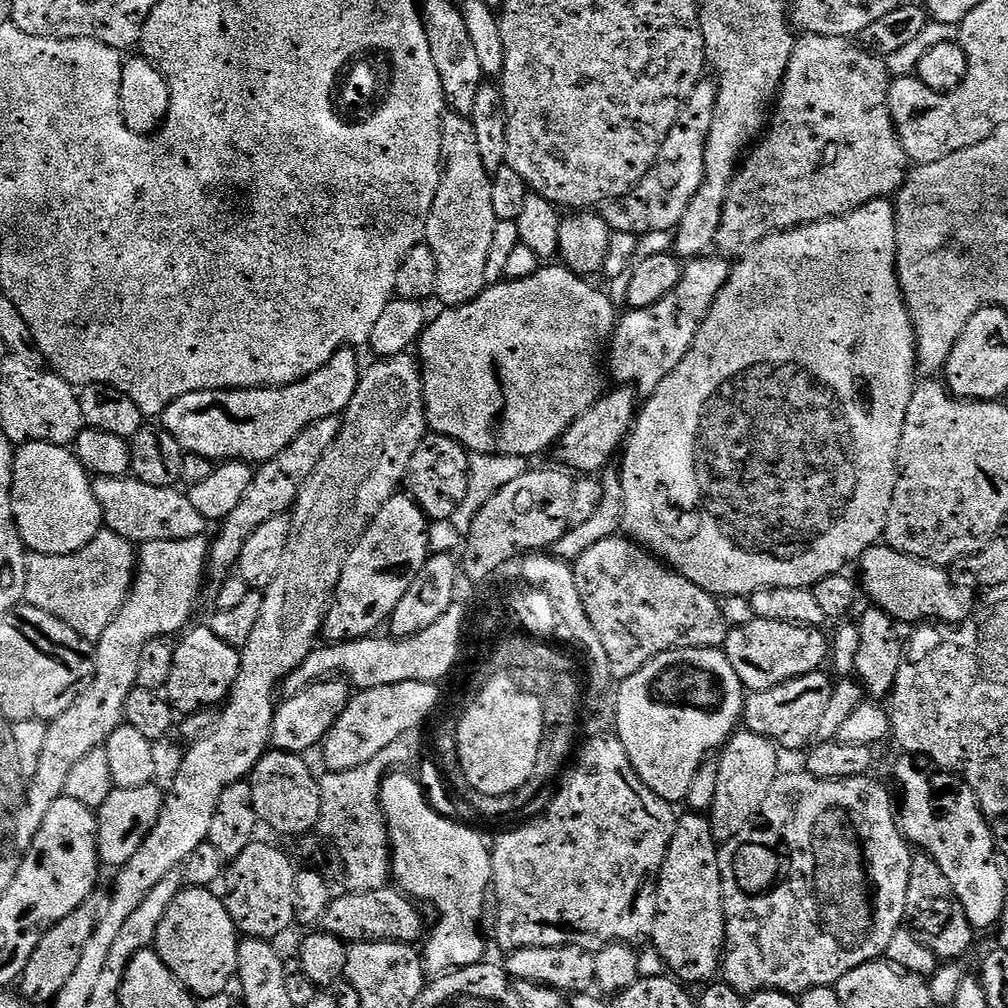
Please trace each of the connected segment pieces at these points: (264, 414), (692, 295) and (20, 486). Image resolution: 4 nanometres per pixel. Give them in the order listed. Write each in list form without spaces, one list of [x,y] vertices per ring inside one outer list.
[[[351,347],[339,348],[330,358],[330,362],[317,372],[311,372],[304,379],[286,384],[283,388],[233,388],[218,392],[191,392],[166,406],[162,417],[167,435],[180,443],[185,453],[209,462],[263,462],[274,458],[306,426],[318,422],[327,416],[340,416],[354,398],[360,381],[362,364],[356,361]]]
[[[705,254],[689,259],[683,265],[680,281],[670,294],[654,306],[634,308],[619,317],[610,341],[612,376],[624,386],[631,386],[641,397],[653,396],[658,386],[692,349],[694,338],[712,304],[728,281],[730,264],[719,254]]]
[[[46,442],[22,444],[12,458],[12,513],[25,549],[47,556],[82,550],[104,523],[89,473],[67,447]]]

